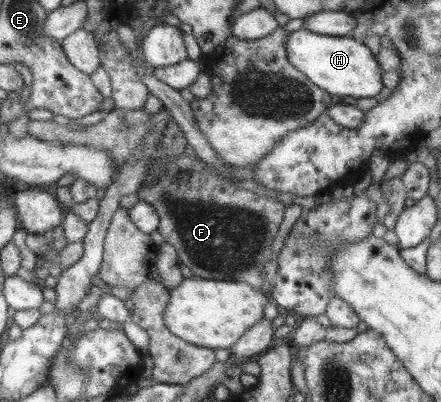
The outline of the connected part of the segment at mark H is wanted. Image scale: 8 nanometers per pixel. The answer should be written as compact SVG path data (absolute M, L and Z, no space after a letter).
M300 28L287 35L283 46L289 64L303 73L311 84L317 85L331 96L350 96L356 100L374 98L383 89L383 71L363 42L355 41L349 36L319 35Z

